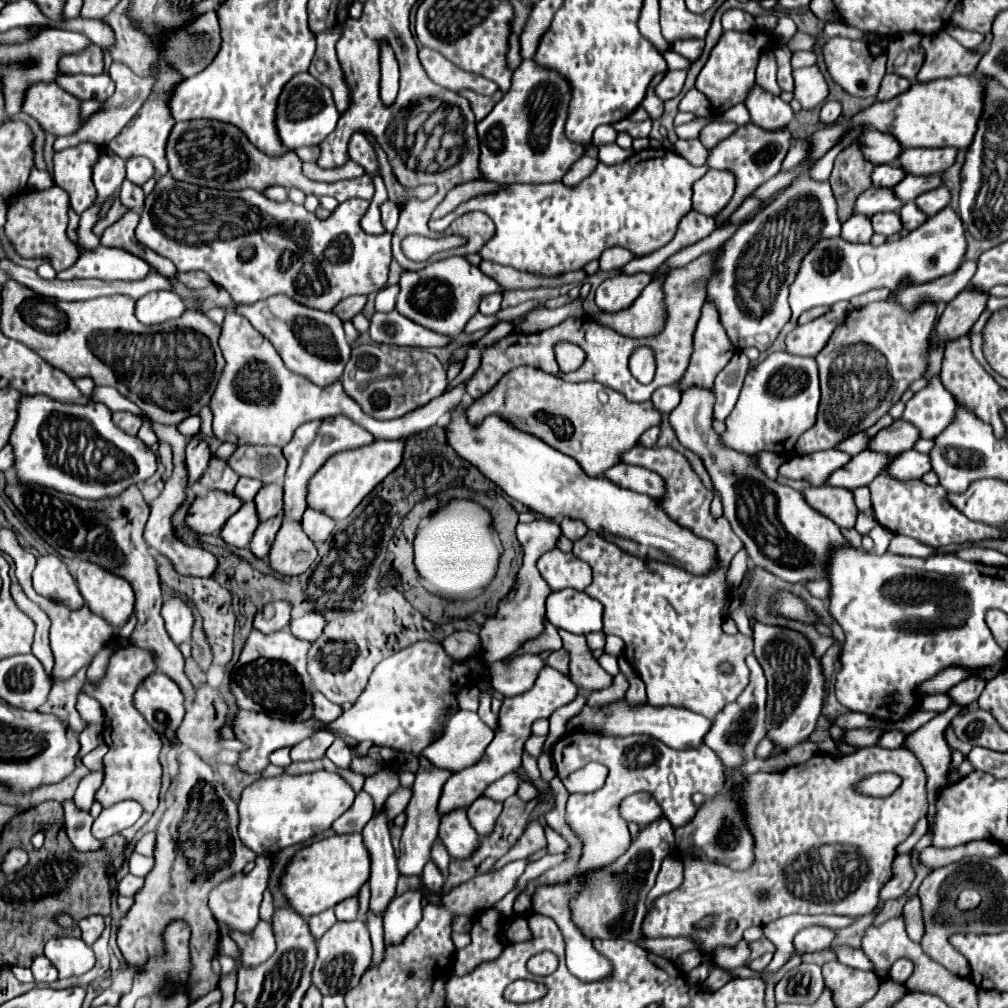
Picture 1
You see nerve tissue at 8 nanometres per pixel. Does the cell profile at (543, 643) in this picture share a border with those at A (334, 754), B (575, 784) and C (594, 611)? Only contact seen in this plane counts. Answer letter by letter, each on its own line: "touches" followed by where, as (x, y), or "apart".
A: apart
B: apart
C: touches (552, 624)

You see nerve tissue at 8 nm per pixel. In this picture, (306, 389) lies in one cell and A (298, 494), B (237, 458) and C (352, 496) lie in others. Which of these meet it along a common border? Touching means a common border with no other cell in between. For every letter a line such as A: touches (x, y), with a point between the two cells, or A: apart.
A: touches (333, 417)
B: touches (261, 444)
C: touches (389, 439)

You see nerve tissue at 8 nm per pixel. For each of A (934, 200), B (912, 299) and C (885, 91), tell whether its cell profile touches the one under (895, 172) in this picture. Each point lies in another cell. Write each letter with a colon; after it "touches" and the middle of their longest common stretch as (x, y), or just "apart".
A: apart
B: apart
C: apart

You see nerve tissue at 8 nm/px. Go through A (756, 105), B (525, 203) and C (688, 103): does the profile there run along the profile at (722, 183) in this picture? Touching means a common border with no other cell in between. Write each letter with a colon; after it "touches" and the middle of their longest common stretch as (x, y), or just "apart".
A: apart
B: touches (692, 186)
C: apart

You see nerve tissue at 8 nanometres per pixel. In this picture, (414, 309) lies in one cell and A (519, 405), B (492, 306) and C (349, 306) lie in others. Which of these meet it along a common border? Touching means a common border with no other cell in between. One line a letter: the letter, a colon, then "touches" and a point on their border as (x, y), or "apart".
A: apart
B: touches (486, 295)
C: apart

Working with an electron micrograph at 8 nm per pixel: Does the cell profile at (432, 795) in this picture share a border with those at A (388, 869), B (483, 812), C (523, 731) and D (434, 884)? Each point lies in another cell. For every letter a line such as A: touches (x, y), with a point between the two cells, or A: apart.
A: touches (396, 864)
B: apart
C: touches (440, 795)
D: touches (424, 866)

